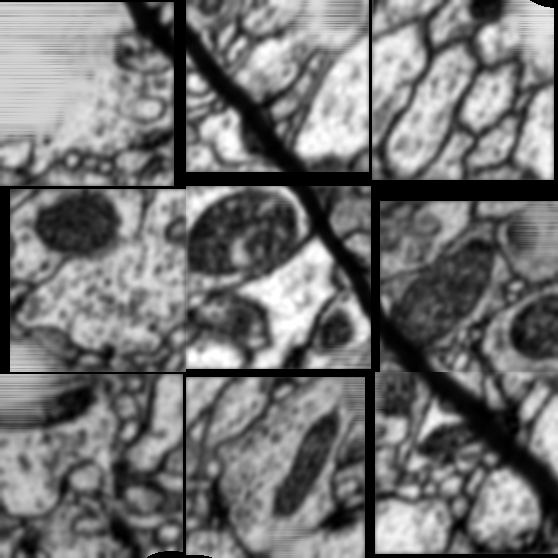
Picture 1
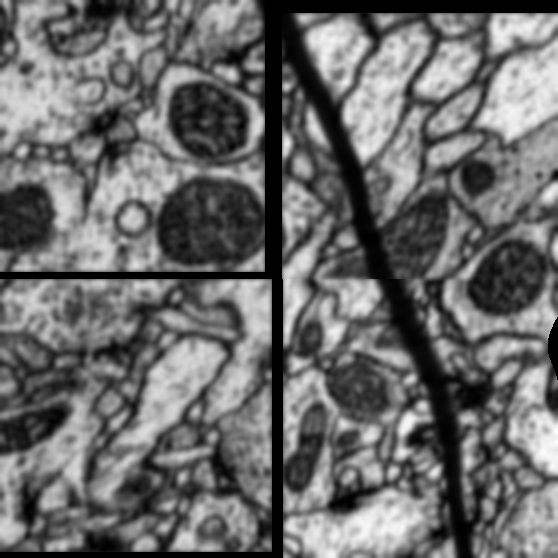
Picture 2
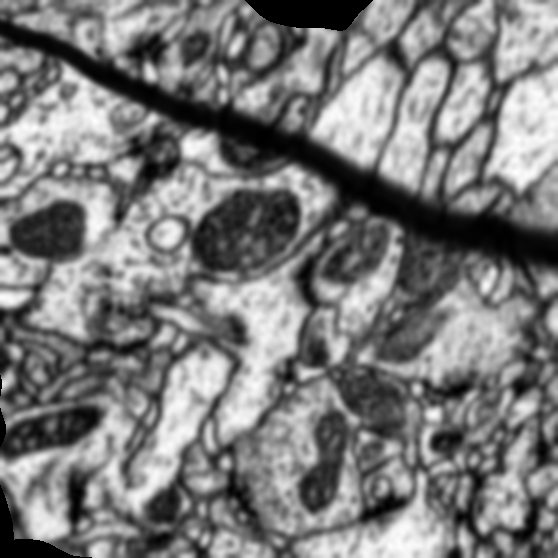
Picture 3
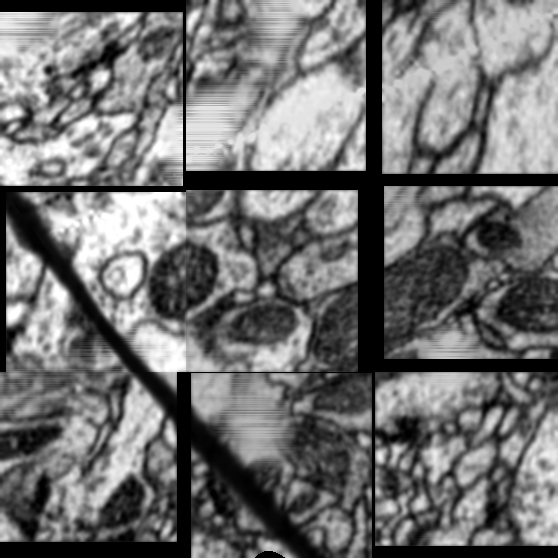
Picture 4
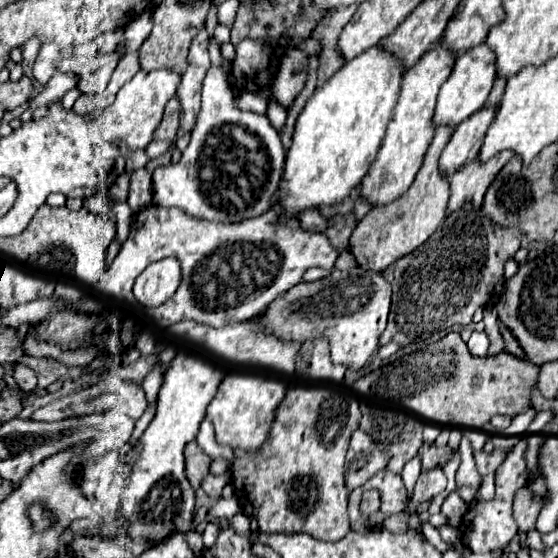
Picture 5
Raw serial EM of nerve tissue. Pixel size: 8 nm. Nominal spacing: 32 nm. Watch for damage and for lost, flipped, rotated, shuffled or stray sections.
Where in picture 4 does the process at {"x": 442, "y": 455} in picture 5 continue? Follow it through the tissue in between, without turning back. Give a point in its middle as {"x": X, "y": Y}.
{"x": 379, "y": 482}

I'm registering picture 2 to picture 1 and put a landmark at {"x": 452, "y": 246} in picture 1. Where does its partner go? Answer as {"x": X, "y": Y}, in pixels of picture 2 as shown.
{"x": 407, "y": 201}

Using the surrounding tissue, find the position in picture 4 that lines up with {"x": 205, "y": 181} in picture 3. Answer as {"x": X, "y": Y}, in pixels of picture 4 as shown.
{"x": 160, "y": 218}

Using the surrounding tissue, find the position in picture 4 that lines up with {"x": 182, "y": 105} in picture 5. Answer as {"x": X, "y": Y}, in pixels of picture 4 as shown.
{"x": 133, "y": 140}

